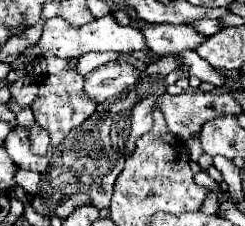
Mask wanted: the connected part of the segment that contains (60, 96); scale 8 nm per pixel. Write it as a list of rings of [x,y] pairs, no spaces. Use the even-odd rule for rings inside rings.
[[[46,54],[44,56],[46,62],[48,62],[48,76],[42,78],[42,82],[38,82],[40,86],[40,94],[38,98],[32,102],[32,112],[34,112],[34,118],[36,122],[46,128],[50,132],[50,140],[52,140],[52,150],[56,152],[60,148],[60,144],[64,142],[66,134],[80,126],[84,120],[88,120],[94,110],[96,110],[96,102],[88,98],[88,94],[84,92],[82,84],[84,84],[84,78],[76,72],[76,70],[66,70],[66,60],[62,58],[56,58],[52,54]]]

